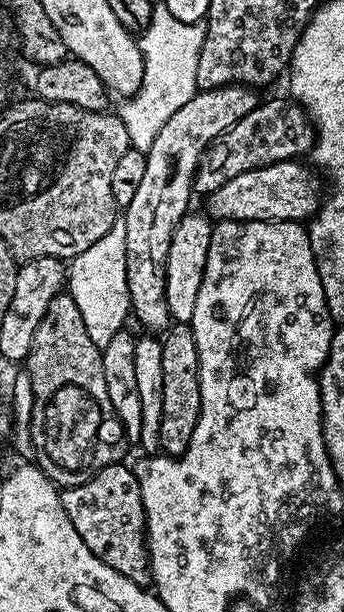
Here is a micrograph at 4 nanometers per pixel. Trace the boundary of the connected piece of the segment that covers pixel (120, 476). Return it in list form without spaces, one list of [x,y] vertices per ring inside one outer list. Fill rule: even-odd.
[[[119,463],[101,469],[95,477],[79,485],[72,485],[61,490],[64,511],[68,511],[68,519],[72,519],[72,527],[80,531],[80,539],[88,543],[88,547],[108,567],[120,571],[137,585],[145,586],[150,581],[150,558],[146,552],[146,512],[140,499],[140,483],[136,479],[133,468],[129,464]]]

